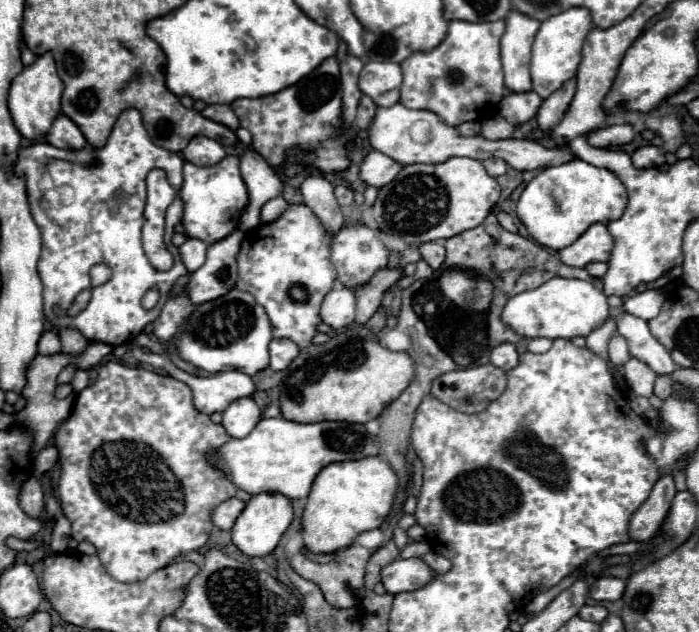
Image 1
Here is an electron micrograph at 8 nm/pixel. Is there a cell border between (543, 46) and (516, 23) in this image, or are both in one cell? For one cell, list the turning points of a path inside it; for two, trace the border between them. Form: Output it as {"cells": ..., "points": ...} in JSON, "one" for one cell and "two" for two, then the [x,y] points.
{"cells":"two","points":[[533,90],[531,73],[529,70],[531,61],[531,48],[536,33],[538,33],[538,29],[540,28],[541,22]]}

